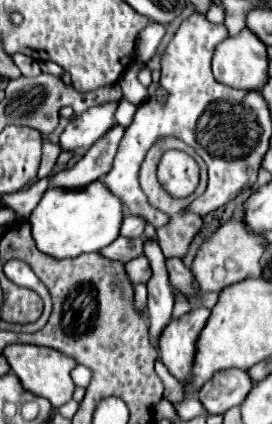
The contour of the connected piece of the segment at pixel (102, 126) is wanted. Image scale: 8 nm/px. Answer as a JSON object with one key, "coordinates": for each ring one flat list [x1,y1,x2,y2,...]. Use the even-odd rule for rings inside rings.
{"coordinates":[[120,100,104,102,100,106,92,106,80,116,74,116,66,130,60,136,62,150,88,150,100,136,104,136,114,126,114,112]]}

